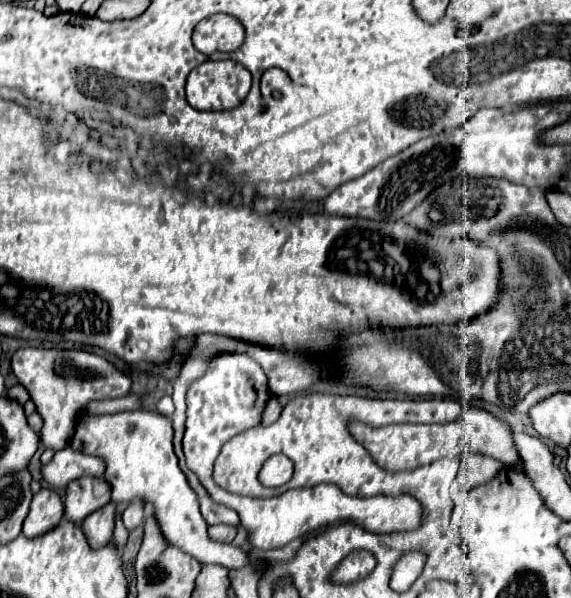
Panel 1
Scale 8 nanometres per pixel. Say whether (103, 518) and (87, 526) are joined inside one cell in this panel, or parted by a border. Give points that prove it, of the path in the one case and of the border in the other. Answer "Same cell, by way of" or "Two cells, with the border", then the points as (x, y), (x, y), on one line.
Same cell, by way of (97, 534)

